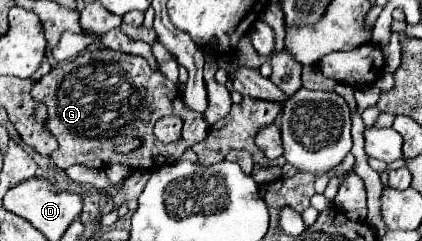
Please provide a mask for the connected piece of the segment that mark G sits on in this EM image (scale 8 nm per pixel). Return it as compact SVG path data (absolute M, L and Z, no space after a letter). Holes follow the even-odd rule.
M94 49L78 55L70 63L54 67L32 87L32 97L48 109L46 125L58 141L58 149L50 159L60 169L68 169L76 163L98 169L120 163L130 169L152 171L176 163L188 147L208 135L204 115L186 107L178 87L166 79L166 75L152 71L142 57L112 49ZM162 115L180 115L184 119L184 135L180 143L164 145L156 139L152 129ZM134 139L140 139L142 145L126 155L116 151L118 145L126 145Z

